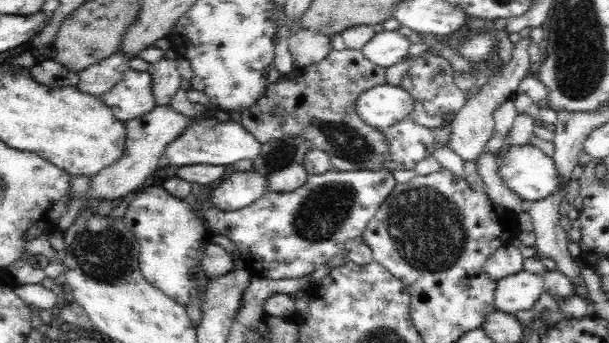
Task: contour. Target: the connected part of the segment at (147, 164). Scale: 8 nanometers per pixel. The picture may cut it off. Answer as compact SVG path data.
M156 105L144 116L126 121L127 135L124 156L116 164L100 170L90 179L88 190L83 194L84 206L74 221L87 221L98 215L95 210L102 201L118 203L128 194L141 190L144 187L144 180L159 168L158 159L165 156L164 152L166 146L170 145L170 140L176 138L188 126L188 120L190 117L176 113L170 105Z

